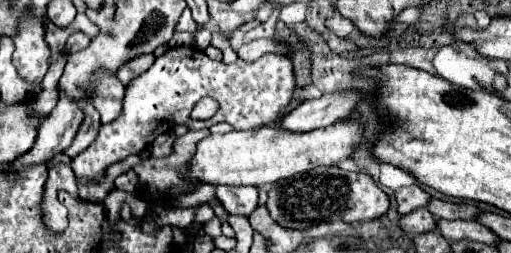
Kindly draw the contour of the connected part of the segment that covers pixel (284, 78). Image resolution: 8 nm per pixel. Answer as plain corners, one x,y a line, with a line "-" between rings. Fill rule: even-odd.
193,46
169,48
147,72
125,86
121,116
99,128
93,144
73,160
71,168
81,178
97,180
103,176
109,164
125,160
129,154
139,154
149,142
155,140
155,136
163,134
167,126
187,124
189,130
200,130
209,128
211,124
227,122
235,130
261,128
287,110
293,90
293,66
291,60
281,54
265,54
255,62
245,62
239,58
233,64
223,64
213,62
205,56
205,52
-
203,96
217,100
219,110
209,120
191,120
189,114

